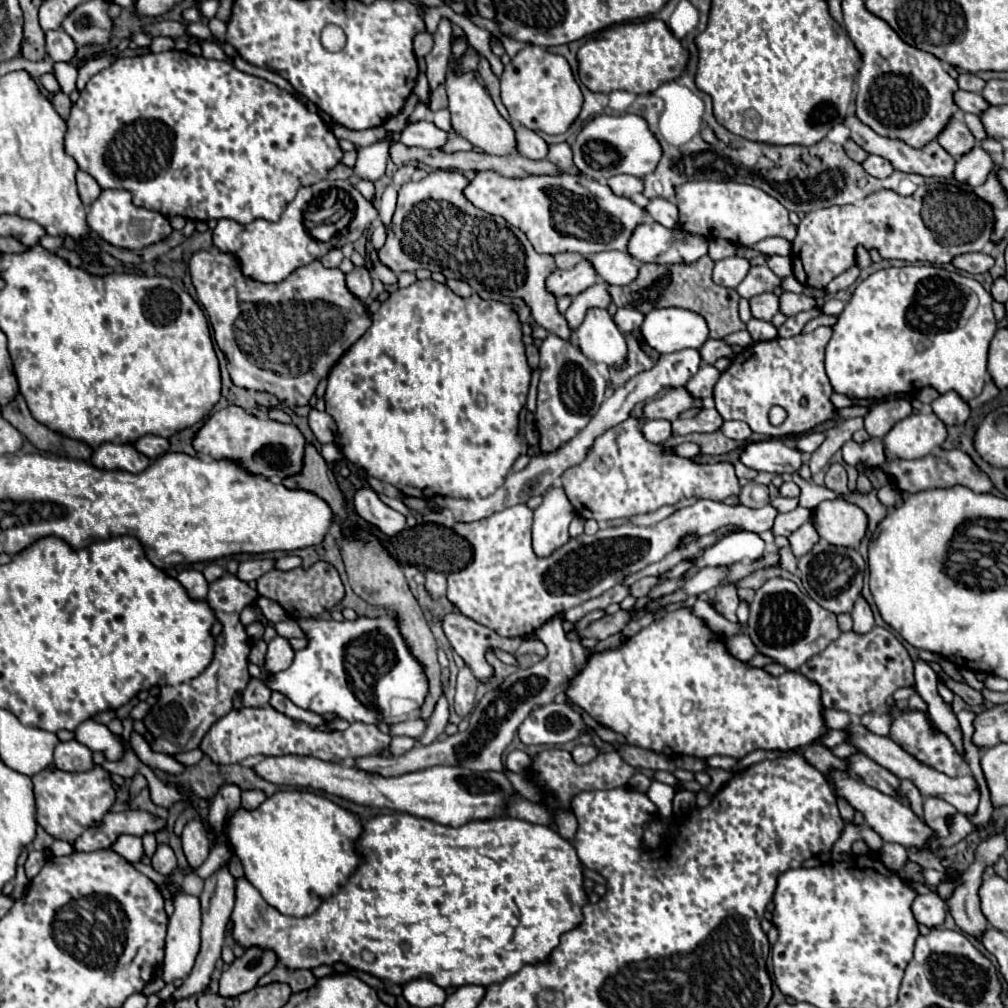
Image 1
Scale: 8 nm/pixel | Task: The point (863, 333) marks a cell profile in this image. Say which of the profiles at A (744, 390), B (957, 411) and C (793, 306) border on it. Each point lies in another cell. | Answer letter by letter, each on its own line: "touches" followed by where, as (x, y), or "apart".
A: touches (824, 362)
B: touches (956, 393)
C: apart

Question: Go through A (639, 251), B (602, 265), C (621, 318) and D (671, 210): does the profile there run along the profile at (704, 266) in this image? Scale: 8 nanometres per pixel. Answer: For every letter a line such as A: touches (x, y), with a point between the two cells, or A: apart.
A: touches (674, 264)
B: touches (631, 281)
C: touches (633, 308)
D: apart

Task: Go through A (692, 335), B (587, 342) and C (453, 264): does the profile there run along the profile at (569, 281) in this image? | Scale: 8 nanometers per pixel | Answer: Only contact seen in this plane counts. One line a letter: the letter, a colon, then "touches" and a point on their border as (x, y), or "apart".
A: apart
B: apart
C: touches (547, 285)

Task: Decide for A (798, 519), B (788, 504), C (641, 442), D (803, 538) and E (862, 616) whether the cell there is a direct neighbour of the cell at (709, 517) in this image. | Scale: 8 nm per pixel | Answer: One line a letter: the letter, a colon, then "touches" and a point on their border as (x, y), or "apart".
A: touches (774, 521)
B: touches (773, 507)
C: touches (714, 500)
D: apart
E: apart

